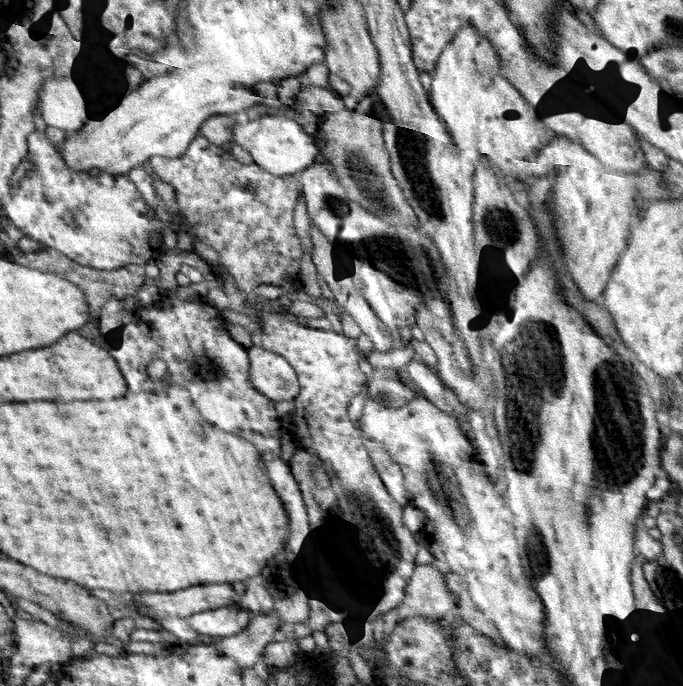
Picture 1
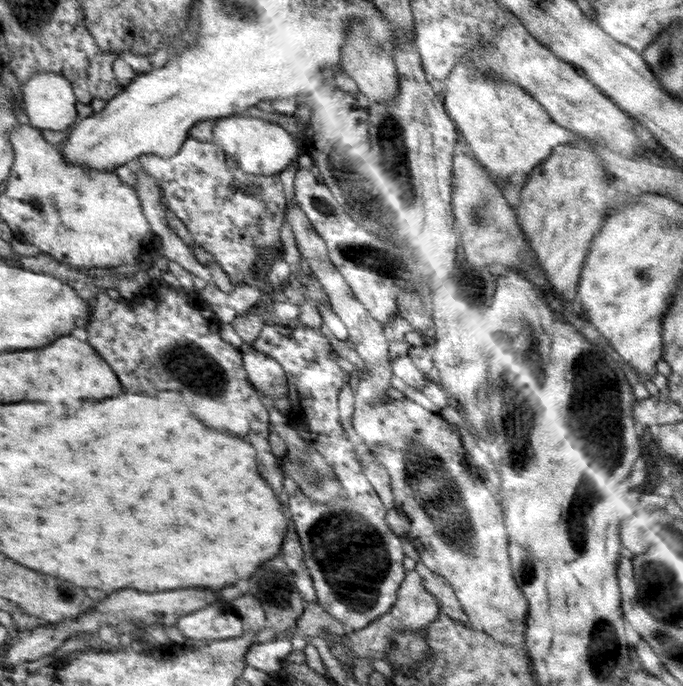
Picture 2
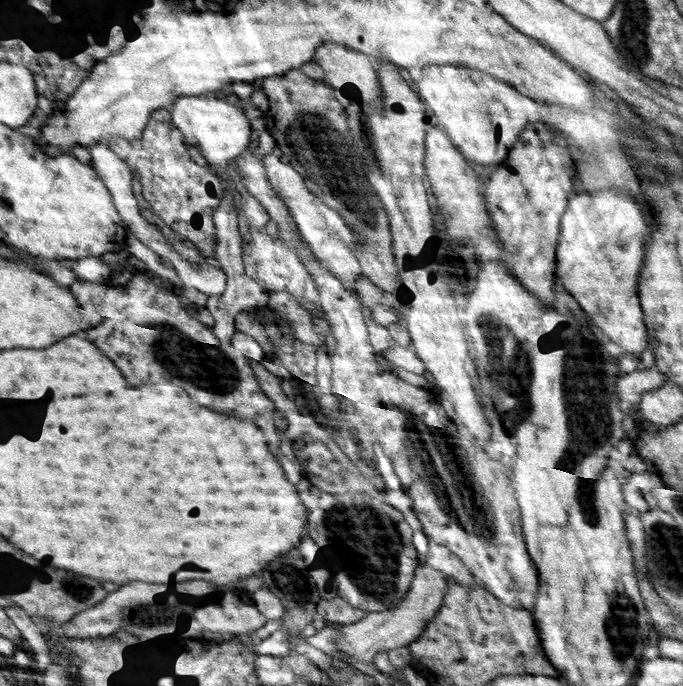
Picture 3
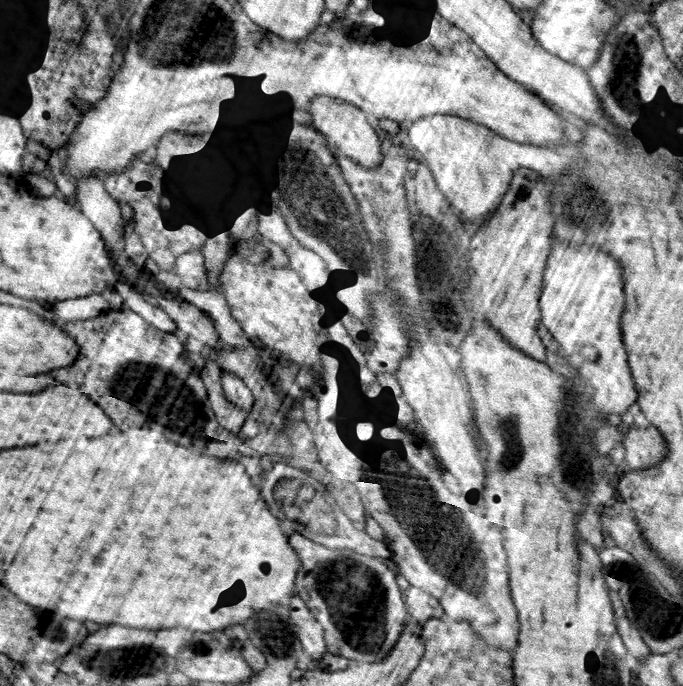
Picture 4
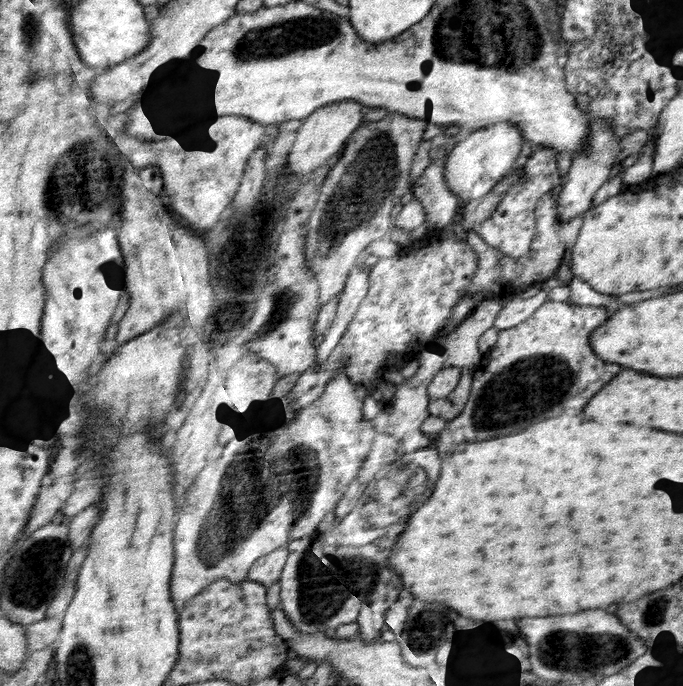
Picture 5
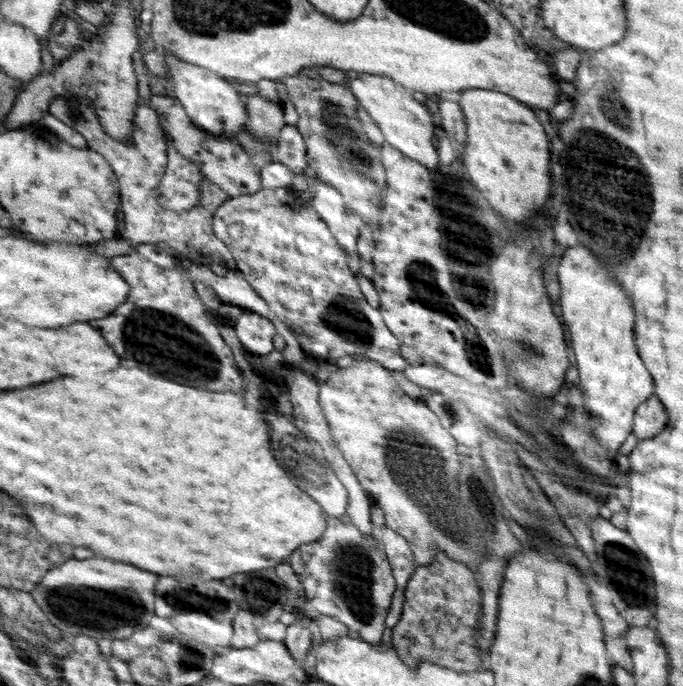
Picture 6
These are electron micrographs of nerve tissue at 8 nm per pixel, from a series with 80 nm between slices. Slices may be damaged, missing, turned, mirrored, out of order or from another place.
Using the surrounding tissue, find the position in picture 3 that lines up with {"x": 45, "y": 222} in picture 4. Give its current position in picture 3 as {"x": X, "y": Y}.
{"x": 57, "y": 178}

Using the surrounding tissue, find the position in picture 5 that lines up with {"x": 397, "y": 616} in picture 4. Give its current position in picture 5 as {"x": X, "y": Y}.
{"x": 289, "y": 582}

